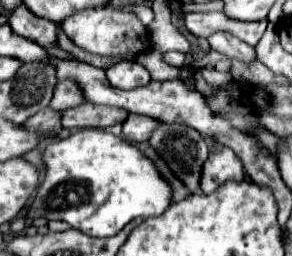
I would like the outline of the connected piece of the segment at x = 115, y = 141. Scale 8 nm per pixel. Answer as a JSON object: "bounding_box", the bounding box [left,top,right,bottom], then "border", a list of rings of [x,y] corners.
{"bounding_box":[29,128,173,238],"border":[[[83,128],[47,144],[43,154],[47,174],[29,206],[29,216],[65,220],[71,228],[95,238],[115,236],[133,218],[163,214],[173,188],[161,178],[153,160],[135,144],[101,128]]]}

